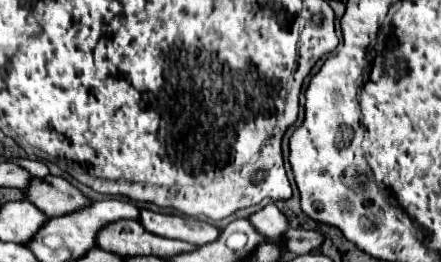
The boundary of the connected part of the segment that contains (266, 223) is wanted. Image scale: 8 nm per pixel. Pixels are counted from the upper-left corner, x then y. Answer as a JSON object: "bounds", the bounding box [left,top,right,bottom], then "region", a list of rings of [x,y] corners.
{"bounds":[248,203,288,239],"region":[[[270,203],[264,209],[260,209],[254,215],[250,215],[248,221],[252,223],[252,227],[260,235],[264,235],[268,239],[278,239],[280,235],[286,233],[286,227],[288,227],[286,217],[278,211],[278,207],[274,203]]]}

